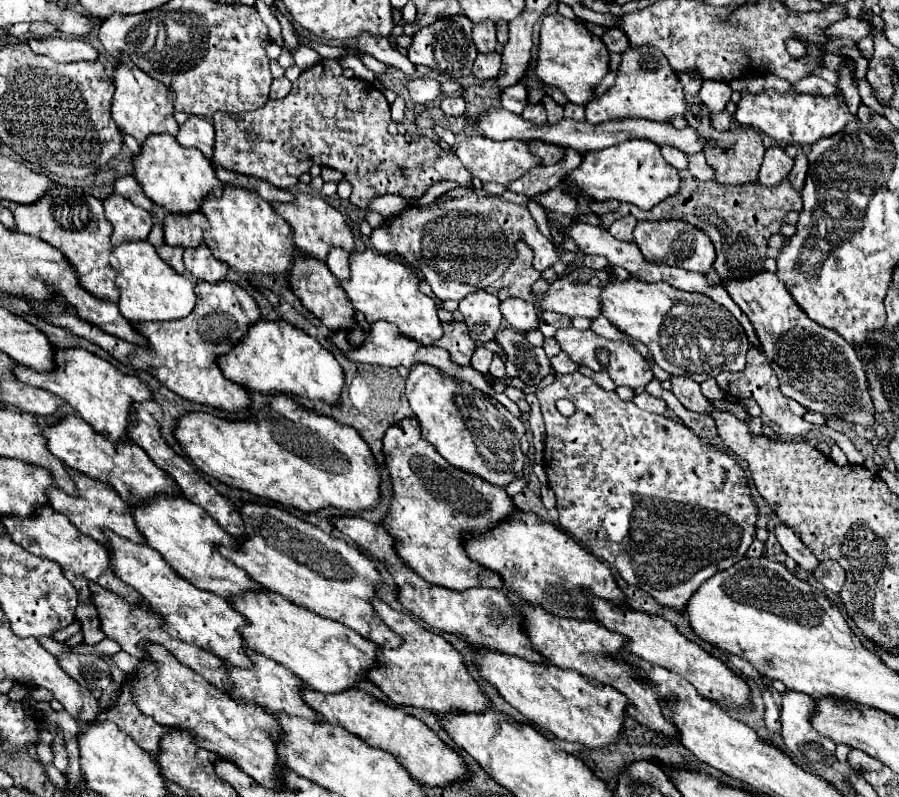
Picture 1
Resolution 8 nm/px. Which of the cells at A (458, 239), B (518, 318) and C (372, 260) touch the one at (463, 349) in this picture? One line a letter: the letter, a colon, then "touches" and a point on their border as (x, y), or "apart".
A: apart
B: apart
C: touches (442, 333)

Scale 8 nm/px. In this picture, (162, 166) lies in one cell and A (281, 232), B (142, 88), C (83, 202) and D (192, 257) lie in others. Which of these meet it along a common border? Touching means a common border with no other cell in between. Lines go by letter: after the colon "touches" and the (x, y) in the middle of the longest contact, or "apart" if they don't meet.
A: touches (210, 193)
B: touches (158, 133)
C: apart
D: apart

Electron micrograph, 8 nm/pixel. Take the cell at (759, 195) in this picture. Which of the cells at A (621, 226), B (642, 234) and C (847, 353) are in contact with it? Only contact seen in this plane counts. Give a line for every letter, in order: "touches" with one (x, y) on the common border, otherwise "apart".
A: touches (621, 216)
B: touches (691, 225)
C: touches (743, 278)

